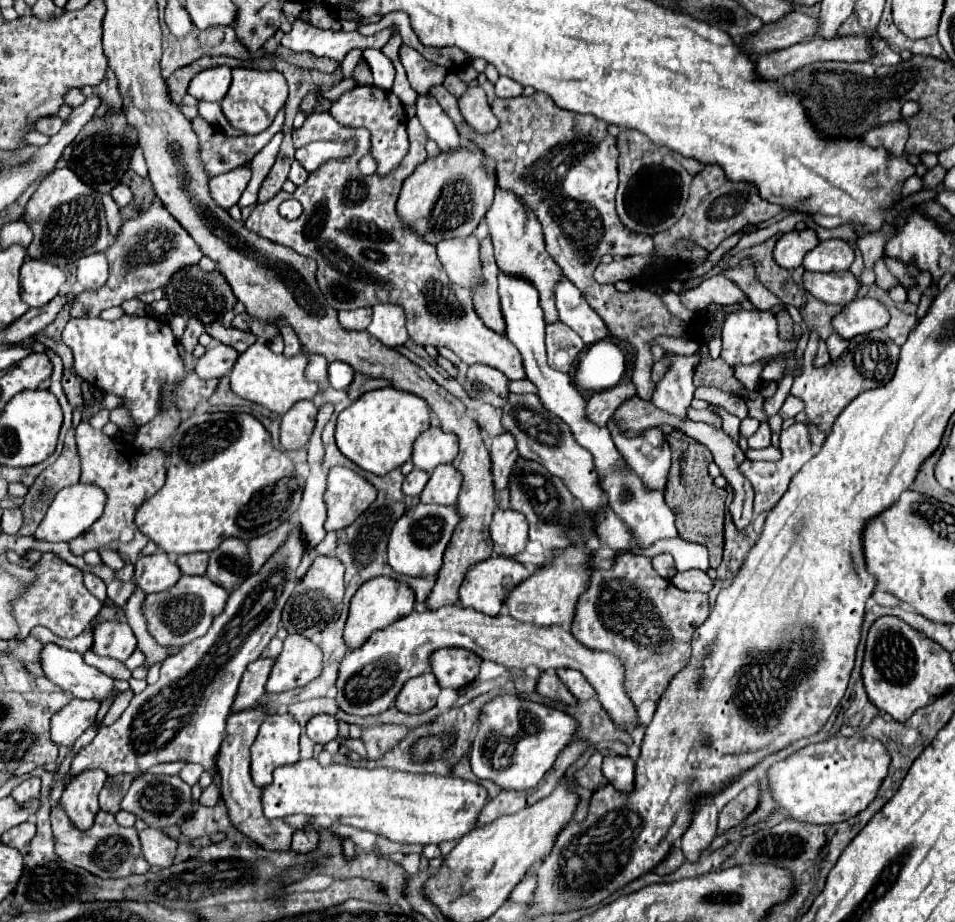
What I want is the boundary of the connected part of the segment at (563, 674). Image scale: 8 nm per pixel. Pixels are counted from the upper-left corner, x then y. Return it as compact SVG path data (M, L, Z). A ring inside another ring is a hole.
M559 668L557 676L577 700L591 700L591 698L597 696L595 688L585 680L585 676L581 672L575 672L575 670L569 670L569 668Z

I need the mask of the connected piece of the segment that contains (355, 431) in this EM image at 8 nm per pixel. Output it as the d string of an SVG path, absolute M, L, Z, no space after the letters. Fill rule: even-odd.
M389 386L365 392L365 396L345 408L337 418L335 440L339 450L359 468L373 474L385 474L403 466L411 458L411 446L417 436L431 426L429 420L431 412L425 400Z

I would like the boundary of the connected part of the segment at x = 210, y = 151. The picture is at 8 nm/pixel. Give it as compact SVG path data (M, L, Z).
M285 110L277 112L273 124L265 132L261 132L257 136L229 136L221 128L215 128L213 124L209 124L205 118L201 118L201 116L193 118L191 124L193 124L193 130L195 130L197 138L199 138L199 158L201 158L201 164L205 168L207 176L217 176L217 174L223 174L223 172L233 170L237 166L249 164L251 158L281 130L281 124L283 122L285 122Z

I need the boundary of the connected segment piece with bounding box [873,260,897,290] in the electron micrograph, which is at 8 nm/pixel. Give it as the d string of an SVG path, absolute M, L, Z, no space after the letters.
M877 260L877 264L873 266L875 274L877 274L877 286L883 288L883 290L889 290L893 284L897 284L897 278L885 268L883 260Z

